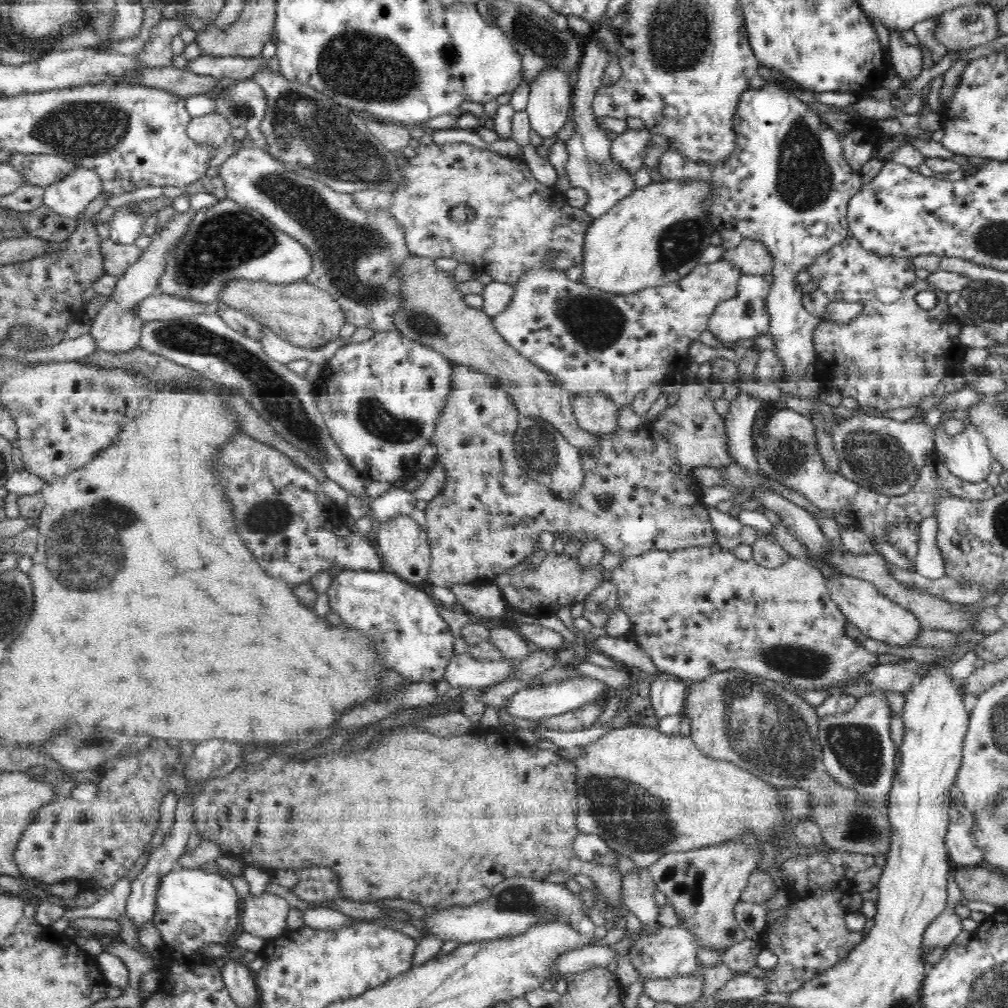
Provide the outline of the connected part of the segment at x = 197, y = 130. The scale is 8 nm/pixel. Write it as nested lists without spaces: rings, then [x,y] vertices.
[[[214,111],[193,118],[187,126],[187,133],[198,144],[209,144],[212,148],[219,148],[225,144],[226,136],[232,129],[227,120]]]

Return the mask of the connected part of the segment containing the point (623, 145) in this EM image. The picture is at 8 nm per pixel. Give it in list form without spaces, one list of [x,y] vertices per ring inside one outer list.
[[[626,129],[623,133],[612,135],[611,156],[624,171],[636,172],[644,162],[646,146],[652,140],[648,129]]]

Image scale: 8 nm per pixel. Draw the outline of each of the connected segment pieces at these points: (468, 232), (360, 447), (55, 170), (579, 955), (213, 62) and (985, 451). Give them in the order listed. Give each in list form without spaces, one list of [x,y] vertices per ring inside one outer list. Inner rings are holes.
[[[460,142],[460,143],[446,143],[437,144],[432,143],[430,145],[419,145],[416,150],[415,156],[412,158],[406,157],[405,159],[398,159],[397,166],[401,174],[403,174],[405,183],[400,185],[400,188],[393,189],[392,191],[380,191],[380,189],[372,191],[356,191],[351,192],[351,197],[355,206],[361,208],[365,212],[376,211],[378,208],[387,212],[389,216],[403,229],[405,246],[411,254],[418,255],[426,258],[454,258],[459,263],[470,264],[476,273],[486,272],[490,274],[496,282],[502,282],[510,285],[515,285],[520,276],[524,274],[528,269],[532,268],[556,268],[556,269],[568,269],[571,266],[581,264],[584,259],[584,236],[587,235],[588,226],[592,224],[592,218],[584,212],[583,208],[574,208],[570,206],[565,199],[565,196],[561,192],[558,192],[554,187],[548,188],[544,184],[540,184],[538,180],[532,175],[528,165],[524,158],[510,157],[508,155],[502,155],[489,149],[482,149],[473,145]],[[458,204],[465,204],[468,208],[471,208],[474,212],[474,218],[468,222],[452,221],[450,219],[450,208],[452,206],[458,206]]]
[[[378,331],[374,336],[364,342],[350,342],[344,345],[330,360],[324,364],[324,372],[322,377],[317,380],[315,392],[318,396],[318,407],[322,410],[326,427],[329,434],[338,445],[340,452],[344,453],[344,457],[348,458],[350,464],[360,473],[362,478],[380,480],[380,482],[394,482],[401,480],[412,480],[412,476],[408,476],[408,472],[412,472],[412,468],[416,468],[416,457],[420,456],[423,448],[431,443],[432,436],[437,428],[437,421],[440,420],[441,412],[448,403],[449,395],[453,390],[452,378],[452,362],[437,350],[424,346],[413,340],[408,340],[400,331]]]
[[[14,153],[11,154],[8,161],[22,176],[28,179],[30,185],[40,186],[44,189],[73,171],[72,168],[76,168],[74,163],[55,154]]]
[[[586,945],[558,954],[553,962],[559,978],[568,973],[584,972],[592,967],[607,967],[618,958],[613,946]]]
[[[200,56],[196,60],[188,60],[188,71],[214,78],[235,78],[237,81],[252,79],[258,70],[266,70],[266,59],[257,57],[237,56]]]
[[[957,409],[948,412],[948,418],[960,419],[964,422],[966,428],[960,435],[950,436],[944,431],[942,424],[936,426],[936,434],[934,439],[936,455],[942,460],[946,469],[954,476],[960,477],[968,482],[983,481],[990,474],[993,457],[986,441],[986,437],[981,434],[980,429],[969,418],[967,410]]]

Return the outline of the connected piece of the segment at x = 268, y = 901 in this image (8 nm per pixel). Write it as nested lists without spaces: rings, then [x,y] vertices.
[[[267,893],[258,897],[246,896],[242,913],[244,933],[265,940],[277,939],[288,930],[287,918],[290,911],[290,904],[280,896]]]

